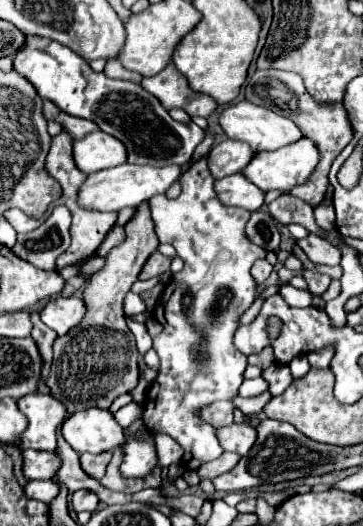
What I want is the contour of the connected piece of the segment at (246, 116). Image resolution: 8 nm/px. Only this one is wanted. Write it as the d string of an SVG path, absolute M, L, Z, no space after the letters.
M239 101L231 107L227 107L223 113L221 113L221 127L223 131L227 133L229 139L235 139L235 141L243 141L247 143L249 147L253 147L255 153L259 151L275 151L275 149L281 149L285 145L291 145L295 141L299 141L303 137L301 129L297 127L295 121L291 121L289 117L285 115L279 115L263 105L255 105L255 103L249 103L249 101Z

